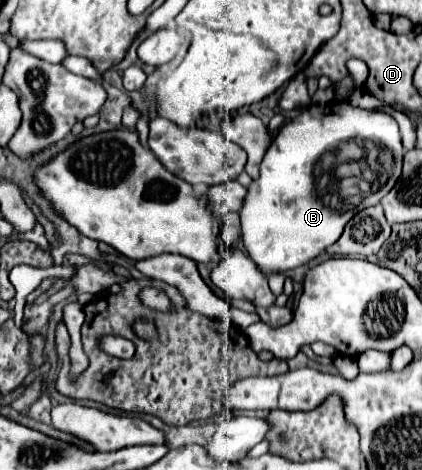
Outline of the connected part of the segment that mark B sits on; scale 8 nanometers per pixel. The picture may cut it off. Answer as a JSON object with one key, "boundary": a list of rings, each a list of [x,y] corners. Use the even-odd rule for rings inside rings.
{"boundary":[[[347,101],[304,107],[295,119],[277,131],[267,155],[263,155],[259,179],[253,179],[247,187],[247,199],[243,199],[241,207],[241,231],[249,257],[267,275],[281,273],[315,259],[339,239],[343,227],[357,211],[377,205],[381,197],[391,191],[402,174],[404,154],[397,121],[385,111],[359,109]]]}

